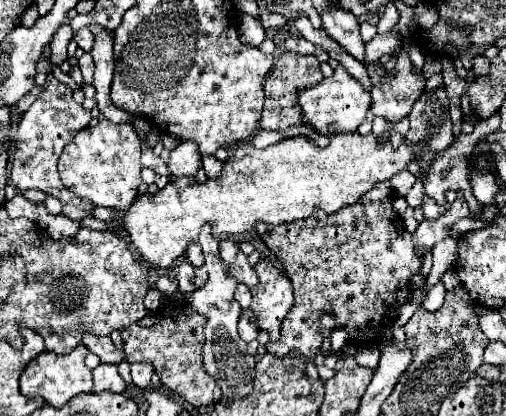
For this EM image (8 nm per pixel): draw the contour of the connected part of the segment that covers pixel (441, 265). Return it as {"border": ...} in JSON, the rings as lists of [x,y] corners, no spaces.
{"border":[[[444,238],[440,244],[436,244],[432,248],[434,254],[434,266],[428,274],[428,290],[442,278],[442,274],[450,268],[454,268],[456,264],[456,254],[458,254],[458,246],[454,238]]]}

